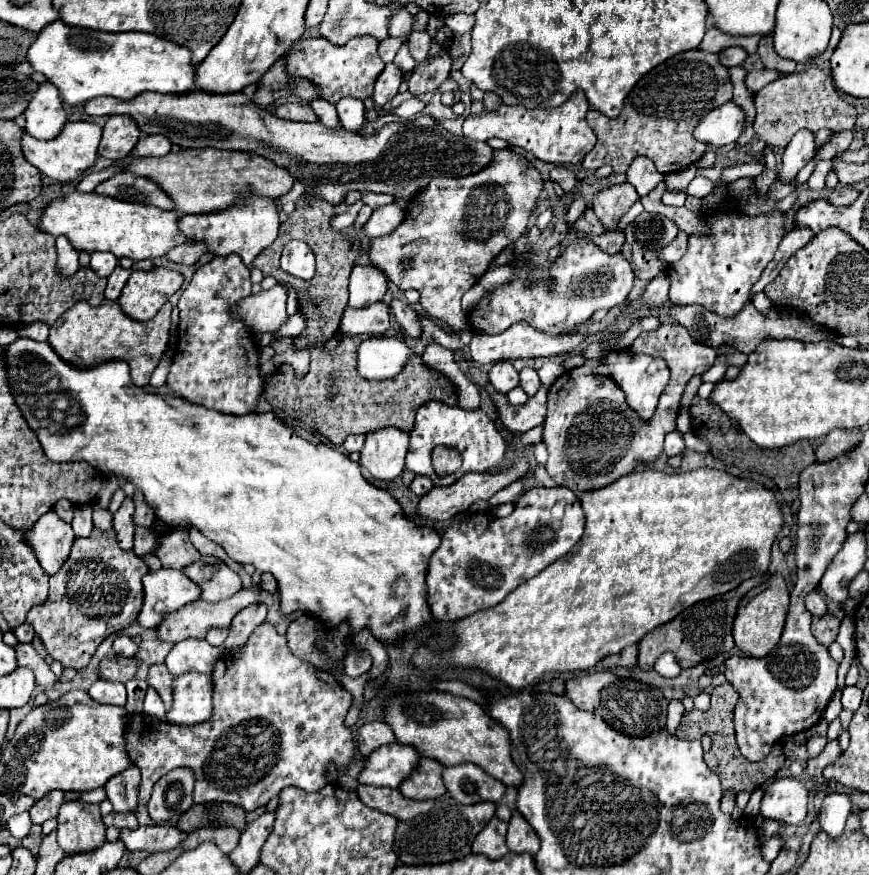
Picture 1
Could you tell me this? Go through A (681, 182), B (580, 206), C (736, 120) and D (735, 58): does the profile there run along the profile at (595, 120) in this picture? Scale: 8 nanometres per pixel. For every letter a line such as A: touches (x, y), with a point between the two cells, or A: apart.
A: touches (682, 168)
B: apart
C: touches (702, 118)
D: touches (723, 61)

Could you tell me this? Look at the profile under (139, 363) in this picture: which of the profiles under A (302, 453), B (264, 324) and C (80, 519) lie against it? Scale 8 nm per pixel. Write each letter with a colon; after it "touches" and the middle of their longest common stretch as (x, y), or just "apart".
A: touches (95, 364)
B: apart
C: apart

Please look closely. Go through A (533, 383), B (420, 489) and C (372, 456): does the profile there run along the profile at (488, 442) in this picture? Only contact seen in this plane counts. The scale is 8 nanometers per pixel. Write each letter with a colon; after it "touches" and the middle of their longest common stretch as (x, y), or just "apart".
A: apart
B: touches (428, 477)
C: touches (407, 451)

